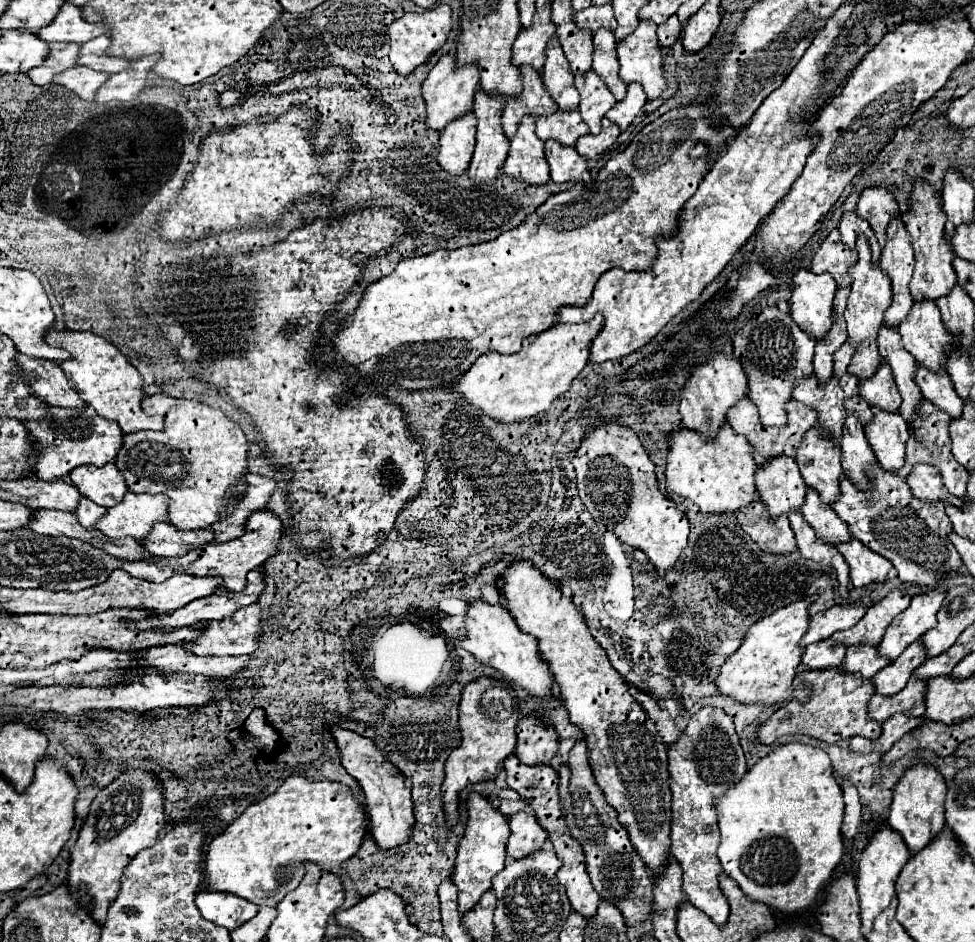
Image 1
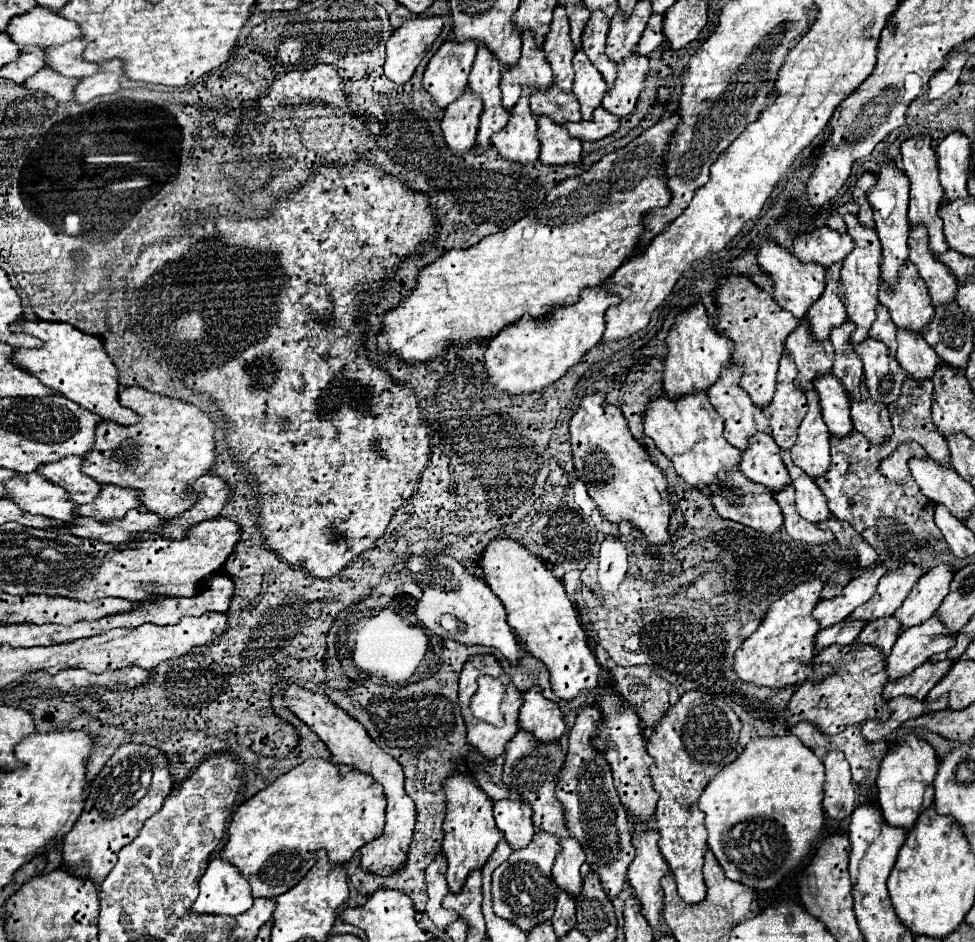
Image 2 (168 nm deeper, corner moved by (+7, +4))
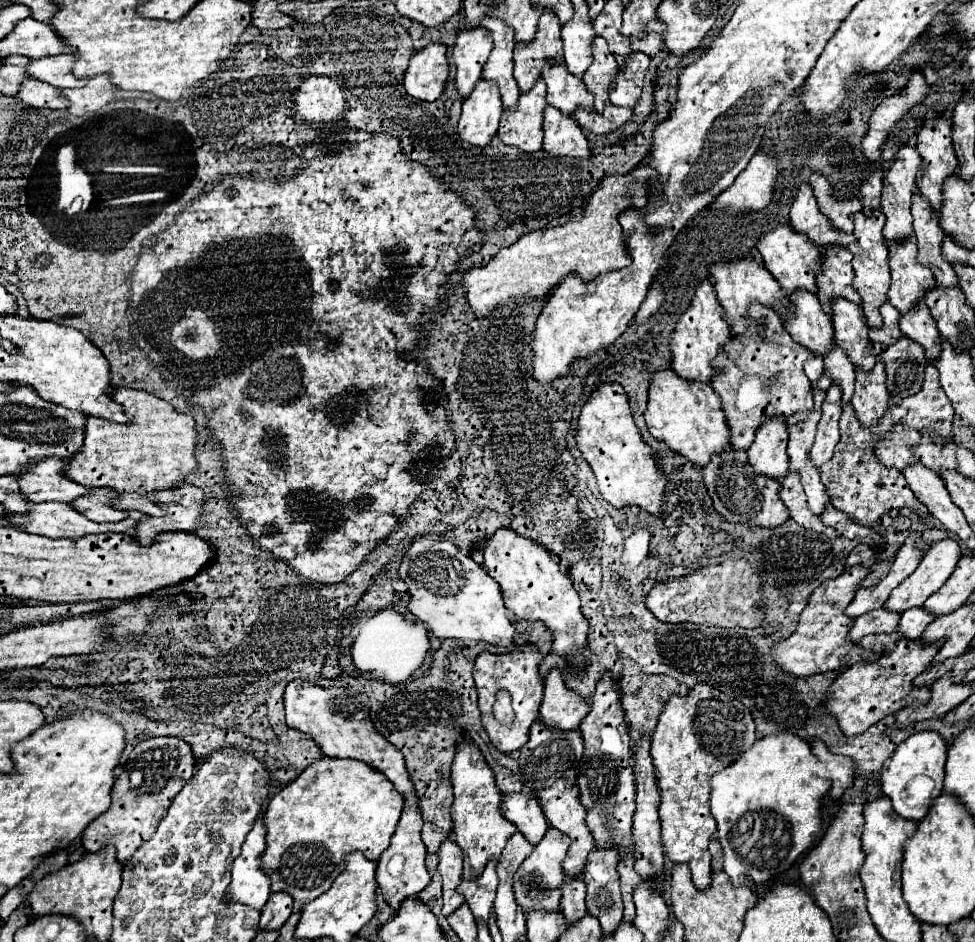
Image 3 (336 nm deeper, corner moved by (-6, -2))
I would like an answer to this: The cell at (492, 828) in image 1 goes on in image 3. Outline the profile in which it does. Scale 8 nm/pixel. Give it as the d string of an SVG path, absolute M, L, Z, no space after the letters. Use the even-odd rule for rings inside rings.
M462 740L456 746L456 756L450 768L450 782L454 790L454 804L452 804L452 830L454 842L464 852L464 880L476 880L482 872L486 862L500 858L508 838L516 832L516 826L502 818L500 814L500 800L502 794L494 782L494 772L486 764L480 748L472 740Z

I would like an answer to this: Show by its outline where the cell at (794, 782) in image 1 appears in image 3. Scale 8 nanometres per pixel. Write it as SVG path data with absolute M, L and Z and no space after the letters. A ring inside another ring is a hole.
M792 732L768 734L756 740L734 764L716 772L710 780L710 808L718 820L718 838L724 848L724 870L730 878L748 874L754 882L774 880L794 860L812 848L820 834L820 800L830 788L826 766L810 752L810 744Z

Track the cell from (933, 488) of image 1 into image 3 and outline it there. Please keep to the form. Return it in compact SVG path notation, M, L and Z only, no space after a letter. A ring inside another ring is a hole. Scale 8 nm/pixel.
M904 424L892 426L890 432L882 440L874 444L874 452L880 458L884 466L894 466L898 470L904 470L904 466L910 466L916 462L912 454L912 444L918 442L918 432L914 428L908 428Z

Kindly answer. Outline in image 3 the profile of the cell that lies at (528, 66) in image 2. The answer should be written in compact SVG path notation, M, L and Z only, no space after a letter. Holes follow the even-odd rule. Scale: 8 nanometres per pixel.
M544 10L538 20L538 30L528 44L516 44L514 48L514 78L522 92L528 92L536 78L540 78L542 66L548 56L562 58L560 20L552 10Z

